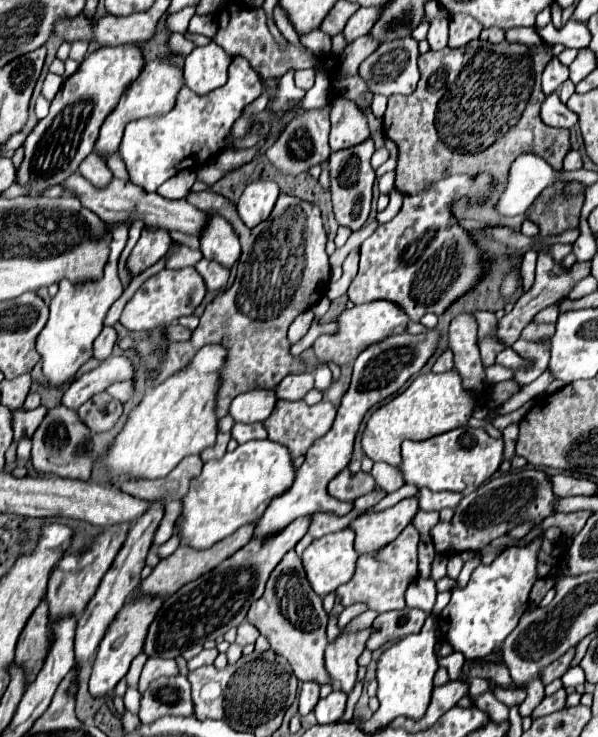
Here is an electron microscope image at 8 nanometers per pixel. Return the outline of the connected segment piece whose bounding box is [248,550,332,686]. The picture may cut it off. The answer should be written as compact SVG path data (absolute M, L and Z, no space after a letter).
M290 550L270 574L262 598L250 606L248 622L252 622L260 634L268 636L270 648L290 662L300 682L316 682L320 686L332 684L324 670L328 616L322 608L322 598L308 586L302 560L294 550Z

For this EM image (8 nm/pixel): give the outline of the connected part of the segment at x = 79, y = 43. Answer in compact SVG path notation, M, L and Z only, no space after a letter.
M74 40L70 42L70 58L76 62L82 62L88 50L88 42L86 40Z

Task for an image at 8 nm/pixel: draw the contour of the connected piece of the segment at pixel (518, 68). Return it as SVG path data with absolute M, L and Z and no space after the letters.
M472 40L462 48L430 50L422 54L418 58L420 82L416 92L410 96L392 96L384 114L384 136L398 146L396 190L402 194L418 194L428 182L464 172L494 174L502 188L508 180L512 162L522 152L532 152L544 158L560 172L564 156L570 152L570 132L544 126L540 120L540 106L546 98L540 90L540 76L552 58L554 54L550 46L526 46L524 50L524 44L490 44L484 40Z

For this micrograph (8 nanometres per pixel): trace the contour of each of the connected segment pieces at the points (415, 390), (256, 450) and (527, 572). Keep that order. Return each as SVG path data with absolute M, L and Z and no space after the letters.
M456 370L444 374L422 374L402 394L380 406L368 418L366 428L362 432L362 452L372 462L400 466L401 444L404 440L426 440L458 426L466 426L476 404L476 396L460 388L460 378L456 378Z
M252 440L252 442L240 444L234 452L226 452L218 460L208 460L202 468L202 474L190 480L188 494L182 498L182 512L180 512L180 518L176 520L178 536L194 550L206 550L214 546L222 538L234 534L240 526L256 522L266 510L266 506L270 504L270 500L284 494L292 486L294 474L296 470L292 466L288 448L270 440Z
M534 538L524 548L506 548L496 562L490 566L480 564L466 588L452 590L450 604L438 616L442 636L454 646L454 650L462 652L466 660L484 658L490 652L500 650L504 638L516 628L520 616L528 608L528 592L536 578L536 564L538 564L538 550L540 538Z

